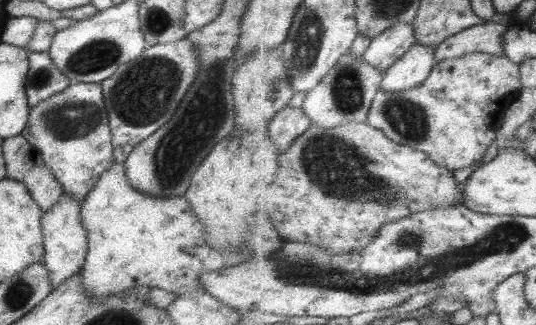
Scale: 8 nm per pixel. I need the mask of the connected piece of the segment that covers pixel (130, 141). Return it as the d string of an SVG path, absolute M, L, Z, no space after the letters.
M182 38L167 44L145 47L137 58L120 64L113 74L102 80L102 101L107 113L115 163L123 163L135 145L171 118L195 75L194 46L188 38Z

